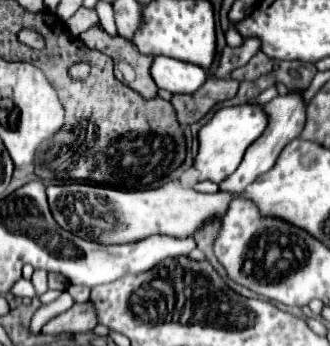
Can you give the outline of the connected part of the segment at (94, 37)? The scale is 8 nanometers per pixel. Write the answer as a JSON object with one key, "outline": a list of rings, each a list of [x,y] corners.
{"outline":[[[94,24],[90,30],[86,30],[86,34],[80,34],[80,40],[88,48],[96,48],[108,54],[116,62],[116,78],[126,86],[130,86],[144,98],[156,96],[156,84],[150,76],[152,56],[140,54],[134,44],[130,40],[124,40],[122,36],[110,36],[100,24]]]}

